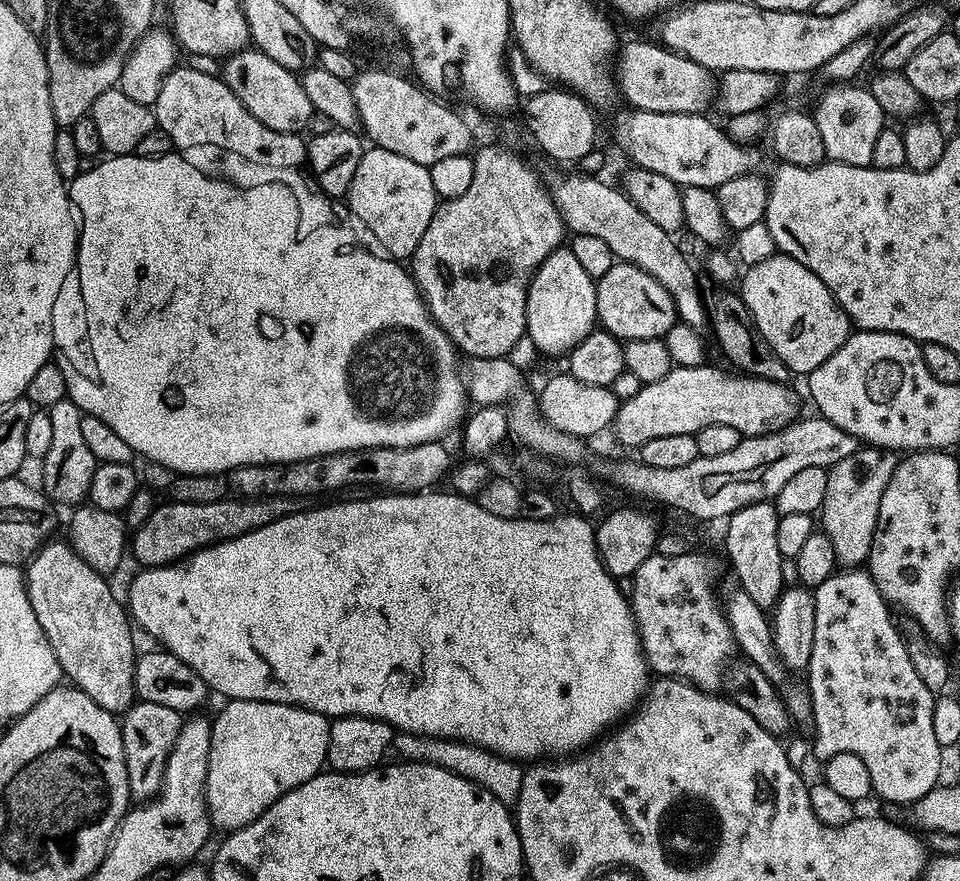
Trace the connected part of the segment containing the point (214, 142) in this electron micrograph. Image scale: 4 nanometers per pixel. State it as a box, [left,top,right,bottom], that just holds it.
[154,72,308,170]

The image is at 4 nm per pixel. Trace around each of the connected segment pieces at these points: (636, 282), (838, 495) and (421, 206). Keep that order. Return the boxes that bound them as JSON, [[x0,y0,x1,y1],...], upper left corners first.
[[596,263,678,342],[822,450,897,569],[348,150,438,258]]

